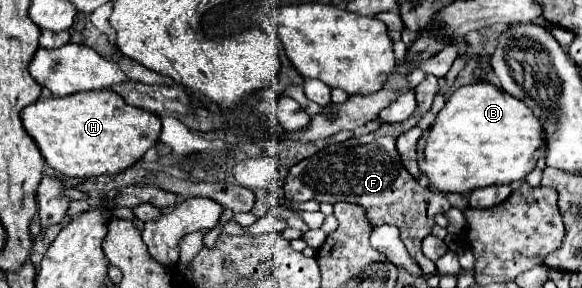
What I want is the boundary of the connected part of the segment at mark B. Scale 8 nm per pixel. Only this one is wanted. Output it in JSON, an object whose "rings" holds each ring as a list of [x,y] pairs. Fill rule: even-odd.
{"rings":[[[476,82],[452,92],[446,106],[438,112],[434,126],[428,132],[424,146],[422,174],[434,190],[470,194],[472,208],[492,208],[504,202],[512,188],[484,188],[492,184],[522,182],[536,168],[536,162],[546,156],[542,124],[532,110],[518,98],[506,94],[490,82]],[[478,188],[478,190],[476,190]]]}

